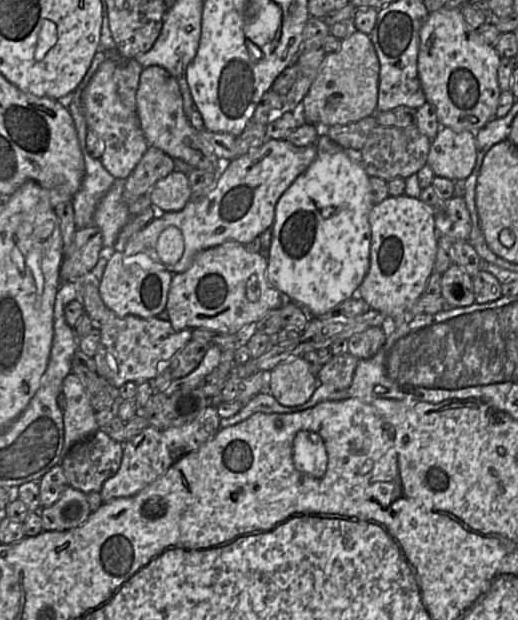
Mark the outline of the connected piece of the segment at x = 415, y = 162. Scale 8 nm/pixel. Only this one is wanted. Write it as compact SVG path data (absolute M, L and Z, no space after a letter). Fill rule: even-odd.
M378 125L371 131L360 150L362 166L369 177L380 177L386 181L396 177L406 179L412 174L417 174L427 163L431 141L416 127L397 128Z

